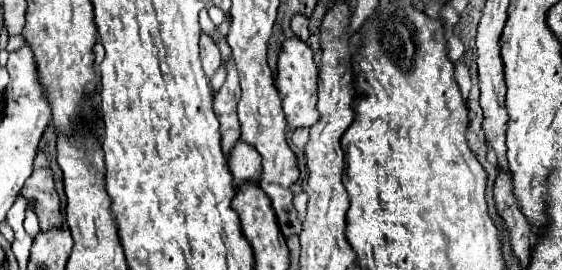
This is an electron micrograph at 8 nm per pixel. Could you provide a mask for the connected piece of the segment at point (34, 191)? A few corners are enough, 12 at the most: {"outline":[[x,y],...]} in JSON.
{"outline":[[43,152],[21,194],[35,202],[41,230],[63,222],[53,174]]}

